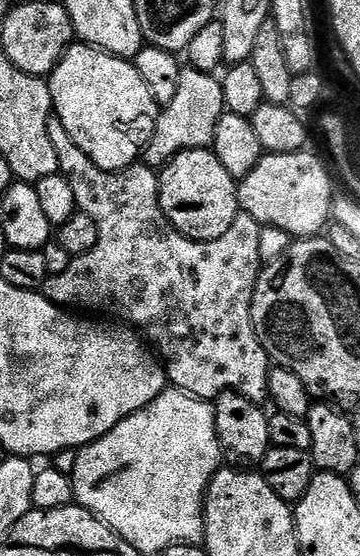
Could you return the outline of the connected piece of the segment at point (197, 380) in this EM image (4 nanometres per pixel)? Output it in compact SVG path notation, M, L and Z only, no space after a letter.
M54 116L49 120L49 140L53 140L53 148L57 148L59 173L69 180L79 210L97 220L99 235L97 248L72 257L65 272L52 274L45 280L41 293L57 306L122 320L128 327L141 332L157 351L166 369L167 381L174 389L208 400L234 392L244 394L254 402L266 403L273 363L253 328L251 315L253 292L261 269L257 247L261 244L263 227L259 222L240 212L225 236L208 242L194 242L171 227L171 221L159 203L159 175L152 167L136 164L123 170L97 168L97 164L73 144L69 132L65 132L65 124Z

